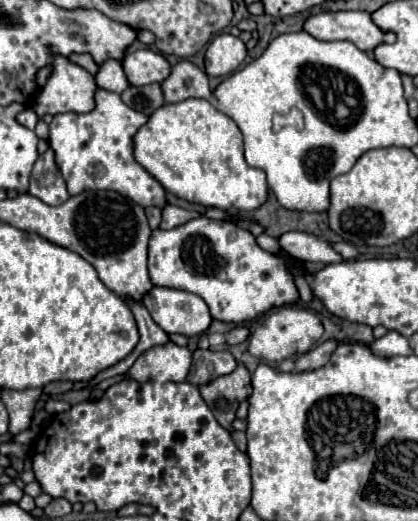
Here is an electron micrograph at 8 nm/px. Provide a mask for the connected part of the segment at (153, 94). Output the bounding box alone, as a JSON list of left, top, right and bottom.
[121,84,165,114]

